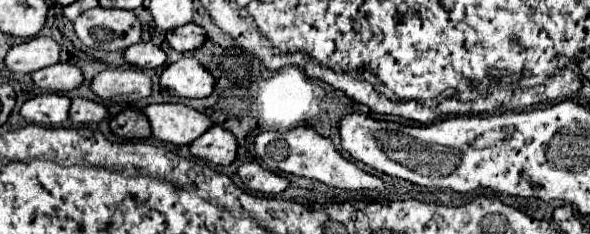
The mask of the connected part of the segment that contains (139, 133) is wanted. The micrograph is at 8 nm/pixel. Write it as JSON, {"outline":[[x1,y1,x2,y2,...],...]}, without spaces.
{"outline":[[123,110,111,122,111,130,119,138,127,140,145,140,151,136,151,126,141,110]]}

